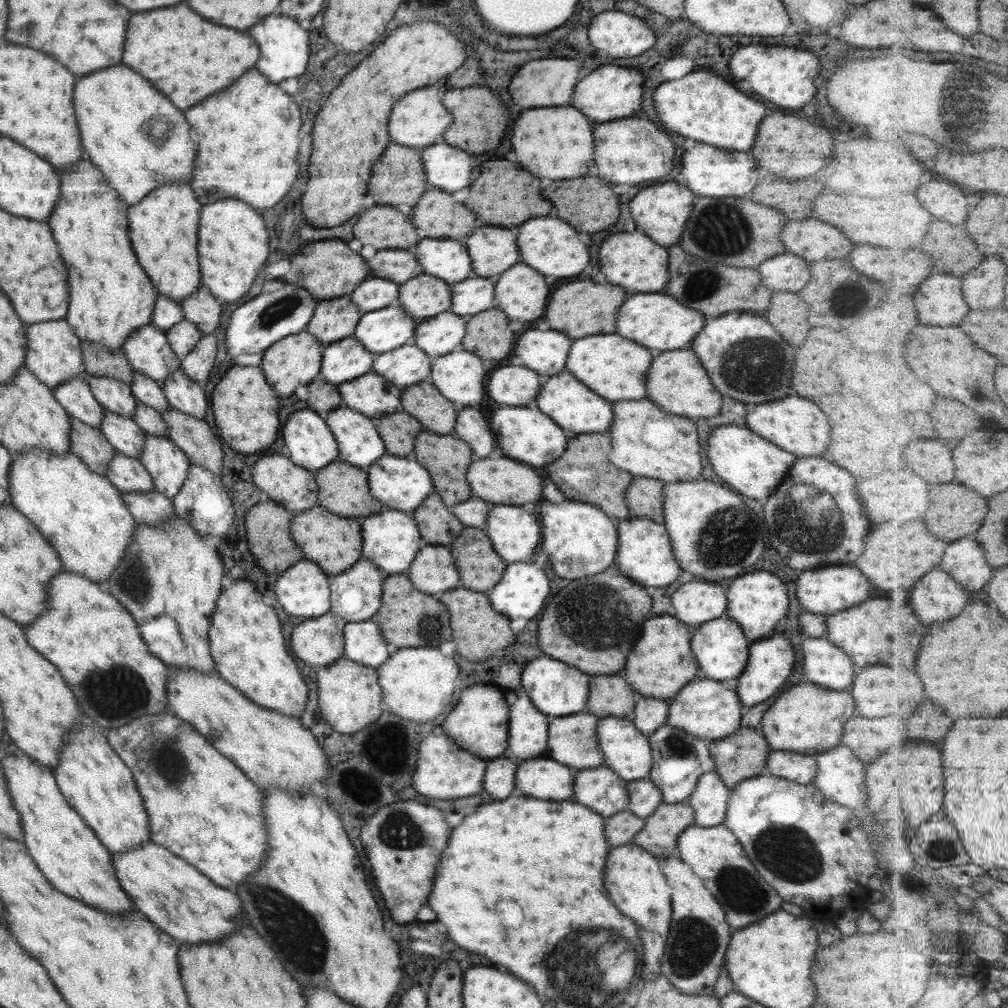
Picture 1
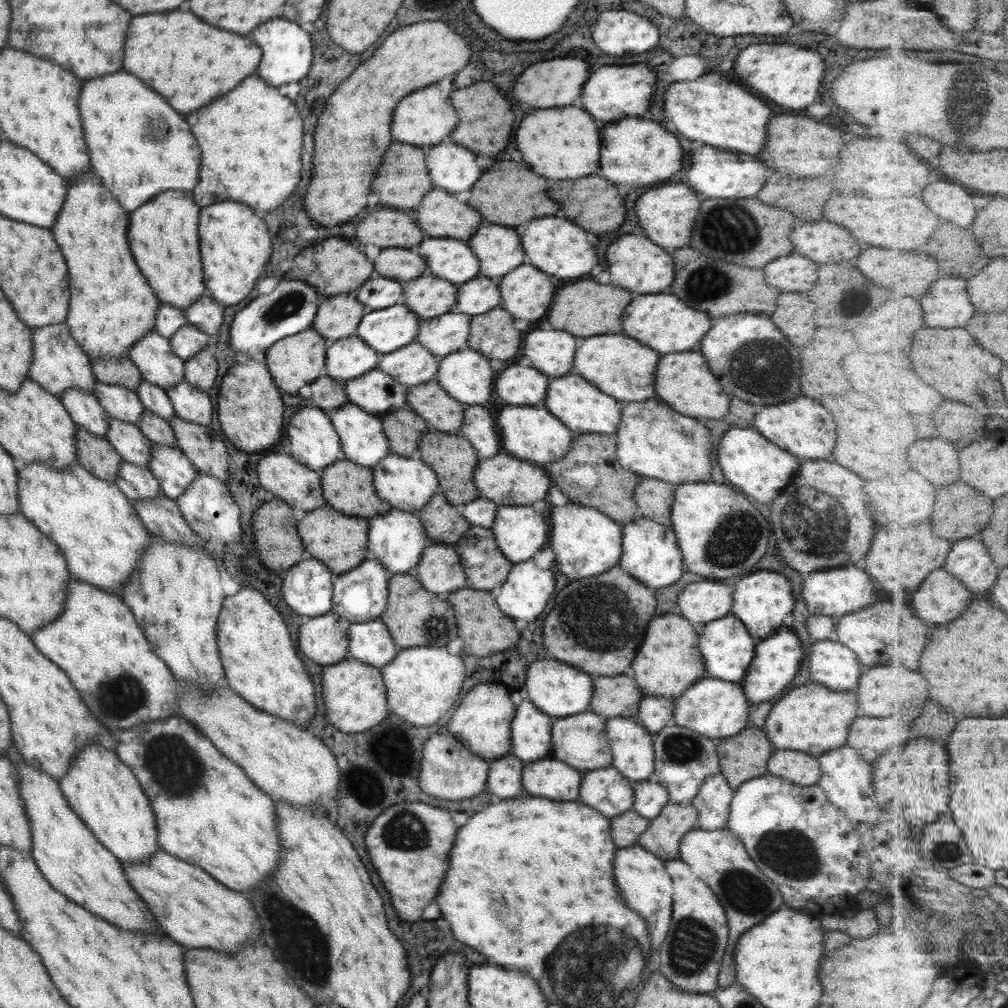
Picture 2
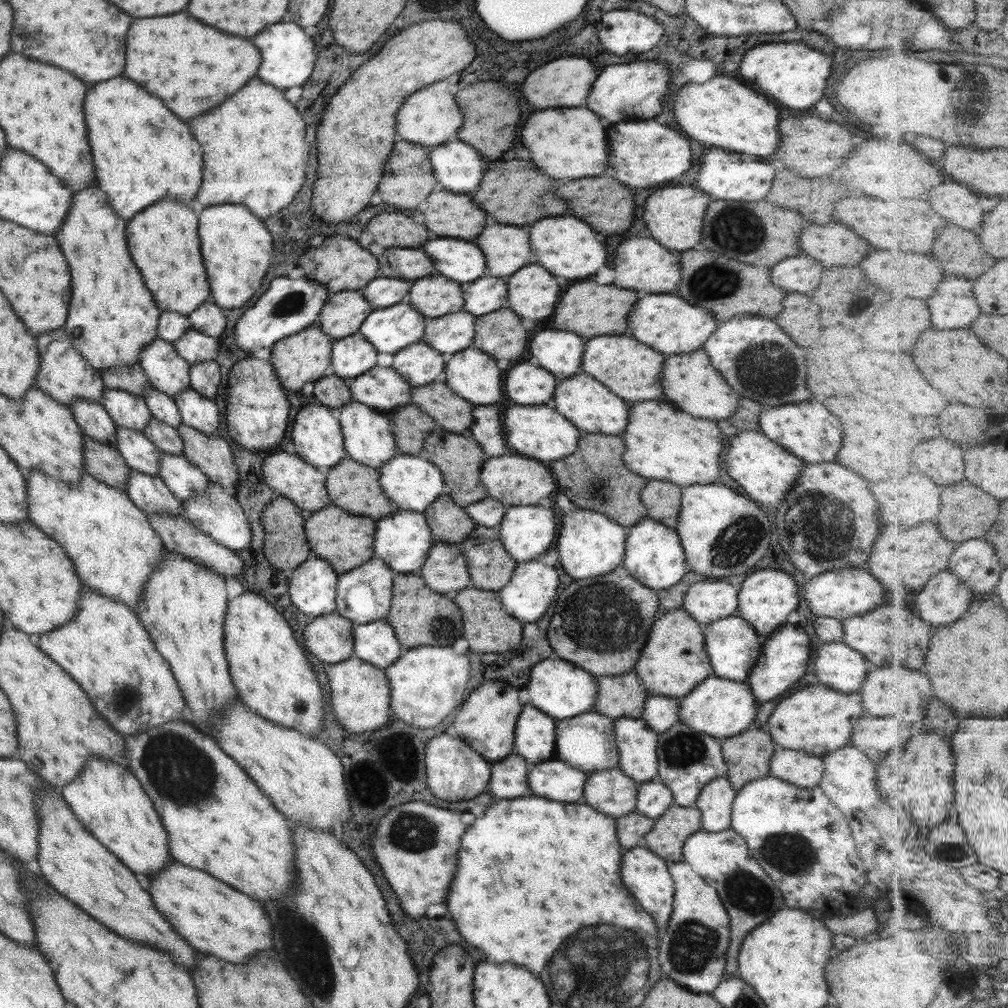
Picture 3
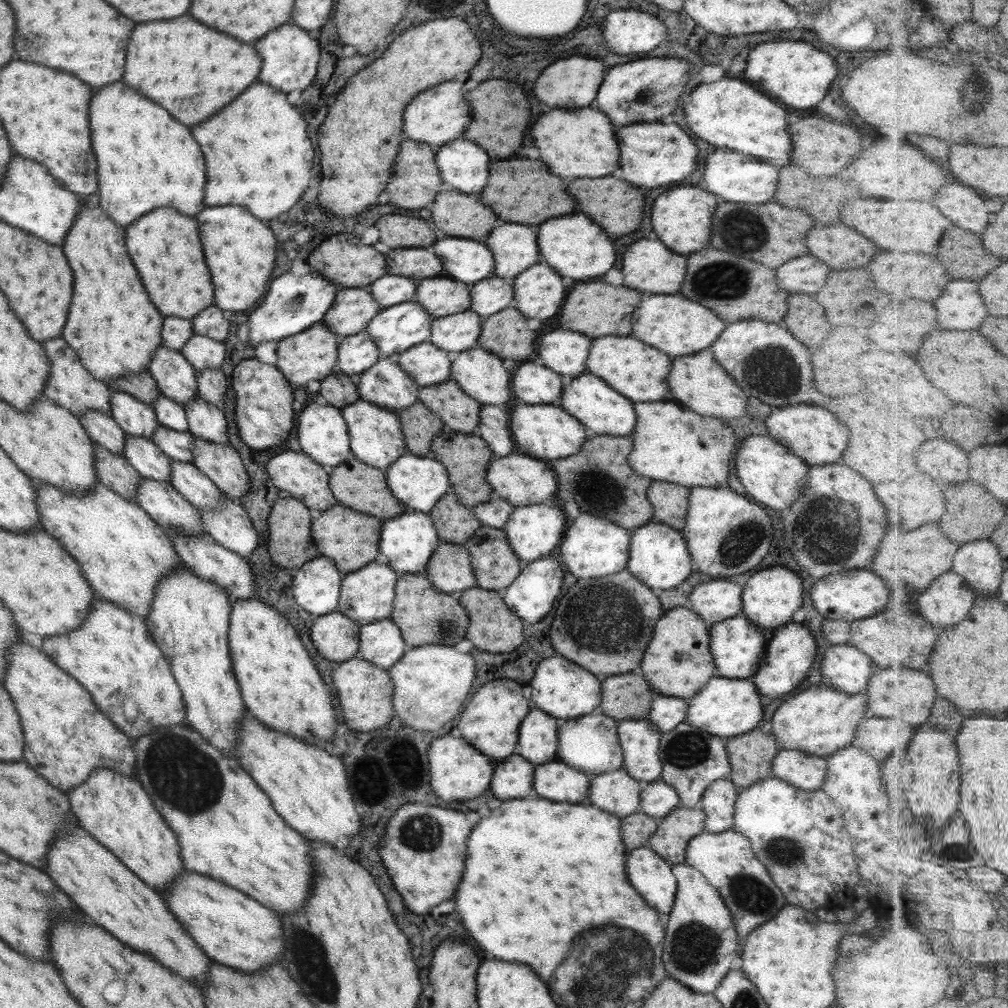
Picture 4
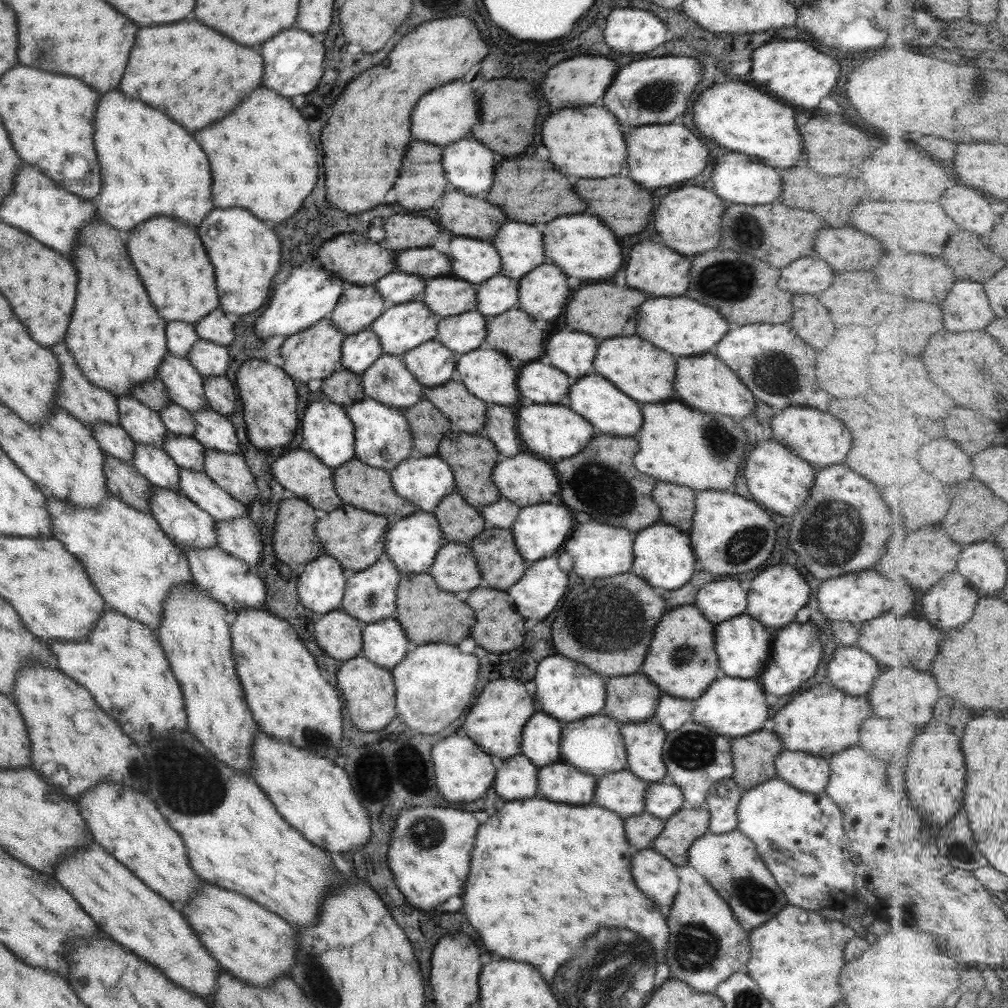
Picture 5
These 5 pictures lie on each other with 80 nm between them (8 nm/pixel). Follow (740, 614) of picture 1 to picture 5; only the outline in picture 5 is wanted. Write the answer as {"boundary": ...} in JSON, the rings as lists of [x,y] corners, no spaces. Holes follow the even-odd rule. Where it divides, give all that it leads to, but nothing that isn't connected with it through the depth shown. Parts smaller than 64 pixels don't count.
{"boundary":[[[787,564],[771,566],[763,572],[756,571],[756,574],[757,576],[748,582],[744,613],[767,628],[781,628],[789,624],[795,618],[795,612],[805,607],[809,598],[809,586],[805,584],[801,575],[797,574],[797,570],[793,570]]]}

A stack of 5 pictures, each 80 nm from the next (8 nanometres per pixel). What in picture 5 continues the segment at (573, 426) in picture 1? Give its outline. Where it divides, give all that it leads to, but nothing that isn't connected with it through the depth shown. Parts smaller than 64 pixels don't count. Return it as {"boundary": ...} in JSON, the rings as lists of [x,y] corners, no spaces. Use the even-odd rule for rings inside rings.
{"boundary":[[[595,372],[579,377],[579,380],[568,386],[568,406],[575,414],[579,414],[595,430],[599,430],[604,435],[635,437],[633,434],[636,434],[637,428],[641,424],[639,408],[637,408],[635,401],[625,396],[608,380]]]}

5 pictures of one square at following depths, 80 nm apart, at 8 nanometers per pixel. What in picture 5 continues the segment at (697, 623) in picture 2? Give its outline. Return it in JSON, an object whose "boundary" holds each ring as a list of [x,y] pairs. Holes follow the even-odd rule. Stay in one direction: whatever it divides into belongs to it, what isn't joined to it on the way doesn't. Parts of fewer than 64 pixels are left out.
{"boundary":[[[713,581],[697,590],[694,605],[711,624],[716,625],[744,612],[746,591],[741,589],[739,581]]]}

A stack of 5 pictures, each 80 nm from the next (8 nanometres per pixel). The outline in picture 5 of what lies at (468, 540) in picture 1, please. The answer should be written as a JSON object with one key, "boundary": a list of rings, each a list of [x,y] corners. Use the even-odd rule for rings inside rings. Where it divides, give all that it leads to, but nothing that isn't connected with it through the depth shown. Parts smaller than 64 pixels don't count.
{"boundary":[[[486,526],[468,545],[487,588],[507,590],[527,568],[515,548],[510,529]]]}

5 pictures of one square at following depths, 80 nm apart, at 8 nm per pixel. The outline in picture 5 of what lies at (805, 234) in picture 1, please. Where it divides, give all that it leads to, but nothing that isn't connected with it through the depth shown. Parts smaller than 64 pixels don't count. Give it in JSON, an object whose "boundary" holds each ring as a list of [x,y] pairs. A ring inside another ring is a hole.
{"boundary":[[[833,228],[833,230],[817,230],[813,236],[813,252],[820,260],[825,260],[833,270],[859,270],[867,266],[875,266],[875,260],[881,256],[881,244],[877,240],[863,240],[859,230],[855,228]]]}

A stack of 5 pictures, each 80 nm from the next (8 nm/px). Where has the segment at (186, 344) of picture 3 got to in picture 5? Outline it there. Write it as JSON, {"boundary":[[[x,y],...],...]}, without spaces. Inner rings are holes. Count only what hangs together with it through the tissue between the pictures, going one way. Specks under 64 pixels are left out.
{"boundary":[[[205,339],[195,340],[191,345],[186,359],[190,365],[202,376],[225,376],[229,356],[224,346],[207,342]]]}

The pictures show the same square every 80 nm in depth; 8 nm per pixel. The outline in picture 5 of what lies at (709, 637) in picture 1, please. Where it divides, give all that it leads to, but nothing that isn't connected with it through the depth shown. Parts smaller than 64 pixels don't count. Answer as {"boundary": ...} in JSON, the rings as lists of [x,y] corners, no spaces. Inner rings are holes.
{"boundary":[[[743,612],[714,625],[713,638],[720,675],[737,679],[757,678],[759,676],[765,661],[768,659],[772,642],[765,626]]]}

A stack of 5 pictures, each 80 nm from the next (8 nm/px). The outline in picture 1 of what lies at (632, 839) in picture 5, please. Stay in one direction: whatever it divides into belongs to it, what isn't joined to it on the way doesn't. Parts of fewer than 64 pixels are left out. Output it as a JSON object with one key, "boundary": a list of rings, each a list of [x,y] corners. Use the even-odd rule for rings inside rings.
{"boundary":[[[628,810],[608,816],[603,821],[603,834],[607,838],[607,844],[609,846],[619,846],[619,844],[631,842],[632,836],[639,832],[644,823],[643,819],[637,818]]]}

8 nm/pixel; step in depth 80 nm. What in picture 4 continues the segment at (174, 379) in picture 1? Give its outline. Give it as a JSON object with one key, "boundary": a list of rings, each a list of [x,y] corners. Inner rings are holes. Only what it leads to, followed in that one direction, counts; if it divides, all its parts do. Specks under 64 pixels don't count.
{"boundary":[[[193,397],[182,404],[185,411],[187,431],[207,442],[229,445],[227,427],[223,412],[205,402],[202,398]]]}

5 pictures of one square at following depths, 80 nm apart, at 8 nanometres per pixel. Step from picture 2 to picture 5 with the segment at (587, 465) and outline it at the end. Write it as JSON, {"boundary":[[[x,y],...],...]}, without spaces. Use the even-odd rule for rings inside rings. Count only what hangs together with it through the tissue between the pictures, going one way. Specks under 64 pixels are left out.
{"boundary":[[[593,434],[583,450],[567,460],[555,462],[553,468],[557,472],[559,488],[563,488],[559,490],[559,496],[569,508],[585,512],[601,524],[611,524],[635,534],[639,529],[659,522],[659,508],[650,493],[657,481],[639,474],[633,466],[632,456],[638,449],[633,438]]]}

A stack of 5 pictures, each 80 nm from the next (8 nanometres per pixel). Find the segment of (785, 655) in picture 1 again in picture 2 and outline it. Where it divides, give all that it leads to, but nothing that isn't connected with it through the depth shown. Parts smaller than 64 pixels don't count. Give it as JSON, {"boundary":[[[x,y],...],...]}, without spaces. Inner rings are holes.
{"boundary":[[[779,630],[777,634],[772,633],[771,636],[761,639],[754,646],[753,658],[745,671],[745,676],[739,682],[749,706],[759,704],[759,702],[767,702],[769,698],[779,694],[783,690],[783,686],[787,682],[791,682],[797,674],[802,658],[803,651],[801,651],[797,635],[787,632],[787,630]]]}

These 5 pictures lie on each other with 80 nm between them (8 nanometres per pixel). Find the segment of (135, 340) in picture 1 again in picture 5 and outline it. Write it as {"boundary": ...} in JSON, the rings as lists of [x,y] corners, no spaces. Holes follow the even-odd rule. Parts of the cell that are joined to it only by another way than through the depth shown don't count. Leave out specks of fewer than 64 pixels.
{"boundary":[[[167,351],[154,374],[164,386],[170,402],[191,413],[207,407],[203,394],[203,377],[190,365],[185,357]]]}

